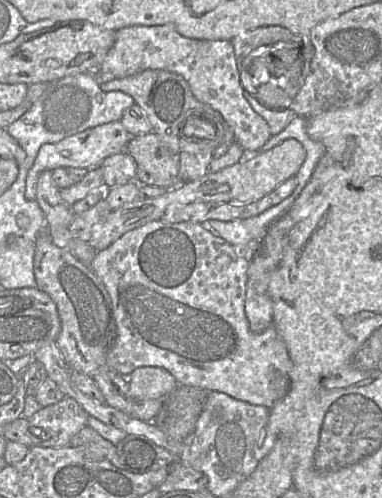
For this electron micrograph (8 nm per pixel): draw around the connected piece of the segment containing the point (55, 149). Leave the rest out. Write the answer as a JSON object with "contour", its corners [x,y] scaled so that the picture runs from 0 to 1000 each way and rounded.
{"contour":[[[293,243],[183,271],[147,287],[113,289],[102,297],[94,317],[71,347],[65,398],[79,404],[94,402],[97,365],[113,343],[136,343],[154,335],[220,339],[259,335],[275,317],[327,303],[340,277],[343,269],[330,261],[317,243]]]}

